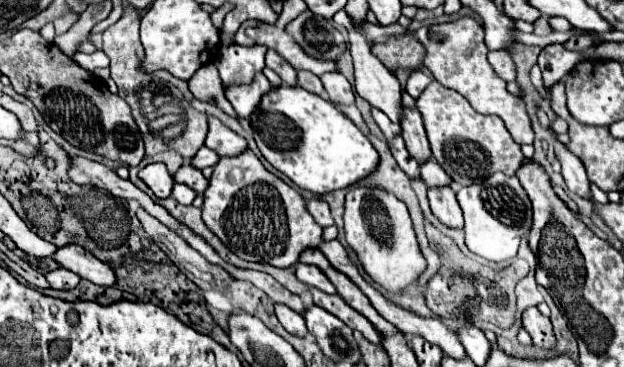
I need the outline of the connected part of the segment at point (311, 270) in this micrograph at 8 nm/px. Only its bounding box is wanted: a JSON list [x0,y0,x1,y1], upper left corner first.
[297,262,335,294]

